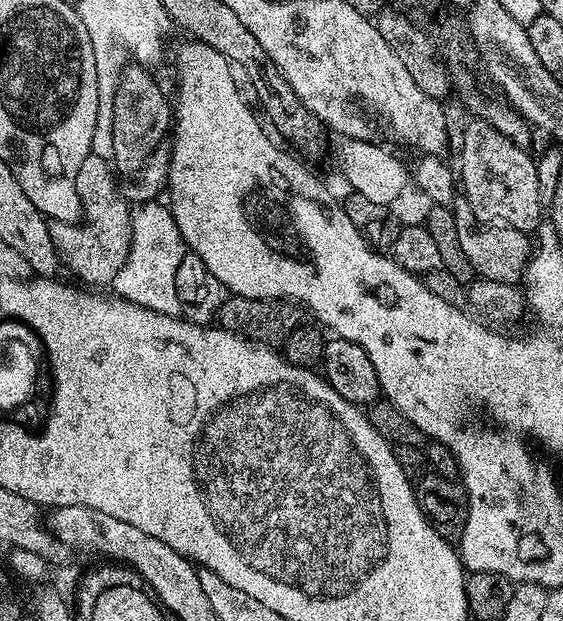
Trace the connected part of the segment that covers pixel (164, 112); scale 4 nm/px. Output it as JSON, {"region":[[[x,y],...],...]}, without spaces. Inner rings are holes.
{"region":[[[129,63],[120,74],[116,93],[112,96],[113,156],[110,159],[117,173],[131,178],[154,154],[154,148],[169,135],[174,124],[174,108],[164,97],[160,84],[152,80],[147,67]]]}

